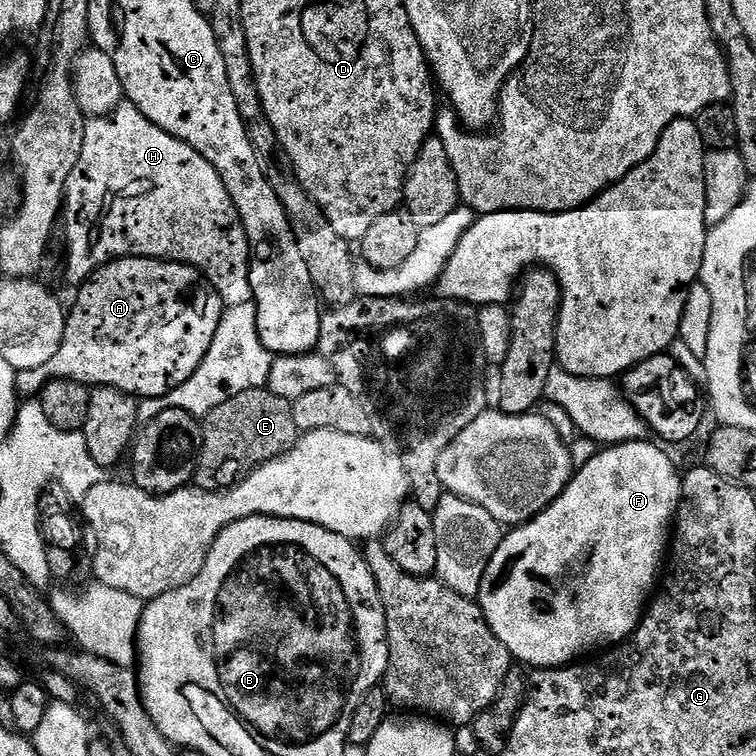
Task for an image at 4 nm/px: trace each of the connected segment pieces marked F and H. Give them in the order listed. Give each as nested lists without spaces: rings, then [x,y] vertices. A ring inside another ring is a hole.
[[[647,439],[626,441],[624,444],[614,444],[605,447],[593,460],[588,460],[573,475],[572,481],[566,486],[566,490],[554,503],[542,514],[538,514],[528,524],[521,524],[513,527],[512,533],[505,535],[501,539],[498,550],[494,558],[490,558],[486,574],[482,578],[482,586],[478,603],[484,612],[486,622],[490,630],[510,650],[513,661],[529,664],[535,670],[551,670],[571,665],[579,661],[587,652],[595,650],[599,644],[607,646],[619,646],[635,633],[637,626],[646,615],[646,605],[657,587],[656,575],[660,572],[660,563],[665,563],[666,549],[670,544],[670,533],[674,528],[676,510],[680,507],[680,481],[681,473],[676,473],[676,468],[672,465],[672,460],[659,448],[659,443],[650,444]]]
[[[125,102],[116,107],[115,112],[113,112],[111,116],[98,116],[89,119],[87,123],[85,123],[84,141],[82,142],[82,154],[78,158],[78,166],[74,166],[74,170],[68,179],[68,190],[64,194],[64,211],[62,213],[62,220],[63,223],[68,223],[68,225],[66,225],[64,228],[65,234],[68,235],[68,276],[73,280],[74,283],[76,283],[76,286],[83,285],[85,281],[87,281],[93,275],[93,273],[97,271],[97,269],[104,267],[107,264],[111,264],[115,260],[124,259],[128,256],[146,257],[148,259],[165,259],[169,262],[186,264],[190,265],[192,268],[198,269],[202,275],[204,275],[205,280],[207,280],[208,283],[212,285],[212,289],[216,291],[218,295],[220,295],[221,302],[227,307],[241,306],[245,305],[246,303],[253,302],[252,287],[250,286],[250,270],[252,269],[252,246],[248,243],[248,235],[244,229],[244,223],[240,221],[240,215],[234,206],[232,196],[226,190],[226,186],[220,177],[220,171],[217,170],[216,167],[210,162],[206,162],[206,158],[202,158],[202,154],[198,154],[196,151],[194,151],[194,149],[191,148],[189,144],[182,142],[178,138],[174,138],[170,134],[166,134],[166,130],[162,130],[158,126],[154,126],[154,122],[150,122],[150,118],[146,118],[143,114],[141,114],[141,112],[139,112],[139,110],[137,110],[133,104]]]

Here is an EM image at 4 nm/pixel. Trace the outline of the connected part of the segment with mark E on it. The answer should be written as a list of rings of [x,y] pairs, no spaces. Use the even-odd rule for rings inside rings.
[[[267,387],[248,389],[230,398],[205,417],[202,427],[204,440],[196,480],[204,490],[219,485],[216,484],[219,480],[239,477],[245,470],[285,456],[302,435],[294,422],[292,401],[278,398],[278,394],[268,391]]]

